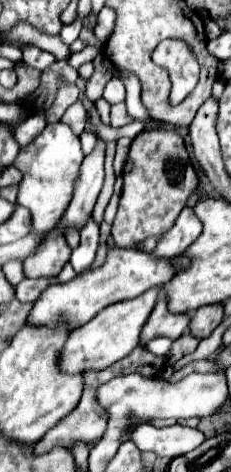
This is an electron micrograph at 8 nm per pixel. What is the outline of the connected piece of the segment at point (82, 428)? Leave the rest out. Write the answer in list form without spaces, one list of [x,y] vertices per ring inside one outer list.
[[[96,371],[84,373],[84,391],[78,407],[66,415],[66,419],[58,421],[36,445],[36,453],[46,453],[56,445],[70,447],[74,441],[90,443],[92,439],[98,439],[106,431],[108,415],[104,407],[96,409]]]

